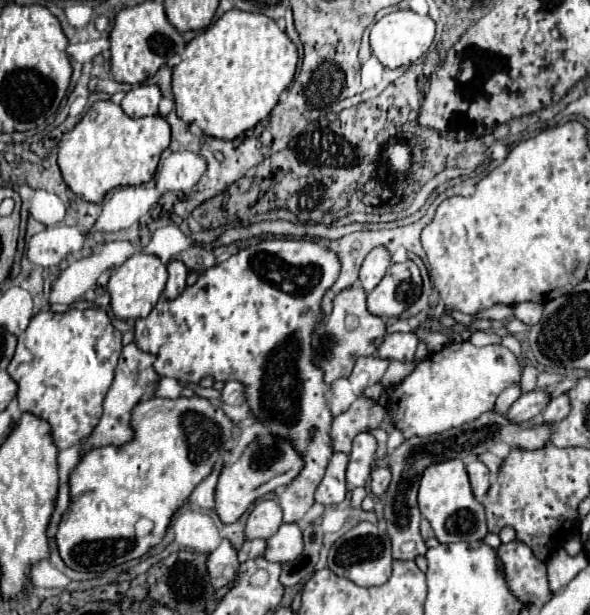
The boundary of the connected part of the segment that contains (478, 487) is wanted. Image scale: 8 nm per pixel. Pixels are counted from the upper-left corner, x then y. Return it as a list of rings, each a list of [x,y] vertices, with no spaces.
[[[473,461],[467,465],[467,473],[471,479],[471,487],[473,487],[473,495],[477,501],[483,501],[491,481],[489,481],[489,469],[481,463],[481,461]]]

